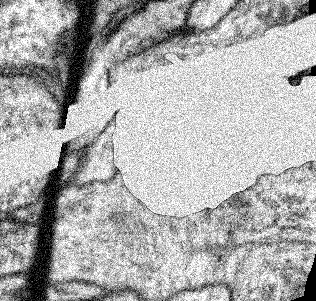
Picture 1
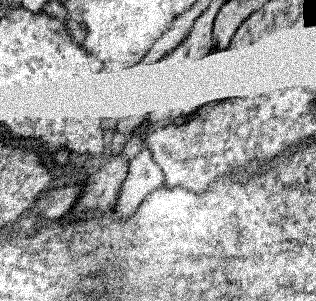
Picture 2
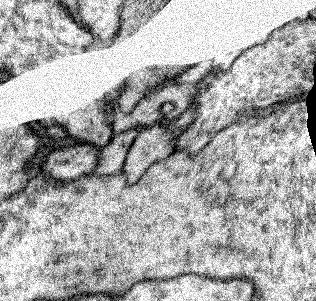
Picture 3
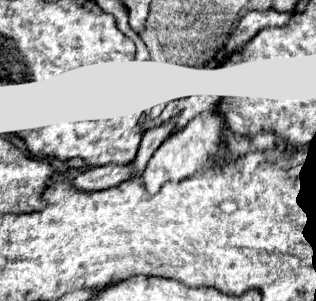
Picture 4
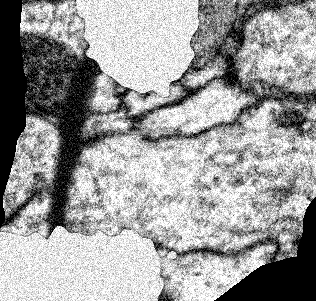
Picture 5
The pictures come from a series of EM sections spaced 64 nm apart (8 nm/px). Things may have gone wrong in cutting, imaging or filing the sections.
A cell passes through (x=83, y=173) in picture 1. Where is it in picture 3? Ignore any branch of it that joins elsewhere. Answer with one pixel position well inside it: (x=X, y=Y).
(x=153, y=145)

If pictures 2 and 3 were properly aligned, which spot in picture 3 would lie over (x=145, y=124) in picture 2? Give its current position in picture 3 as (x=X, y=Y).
(x=144, y=101)

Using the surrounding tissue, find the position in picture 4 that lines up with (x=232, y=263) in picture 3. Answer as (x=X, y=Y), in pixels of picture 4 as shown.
(x=245, y=280)

